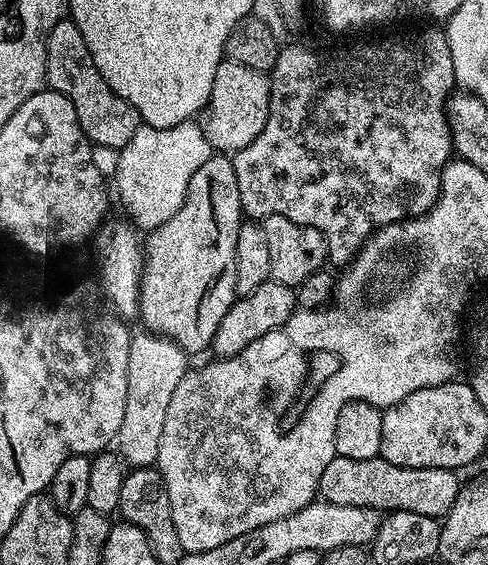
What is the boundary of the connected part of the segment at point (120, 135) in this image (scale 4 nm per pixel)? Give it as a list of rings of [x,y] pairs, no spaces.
[[[69,17],[60,19],[47,38],[46,86],[73,101],[77,121],[85,137],[96,148],[123,147],[141,125],[137,109],[133,109],[133,105],[129,105],[125,97],[117,97],[117,93],[109,89],[105,77],[101,77],[97,65],[93,65],[89,45],[85,45],[85,37],[81,37],[81,29],[77,29],[77,25]]]

